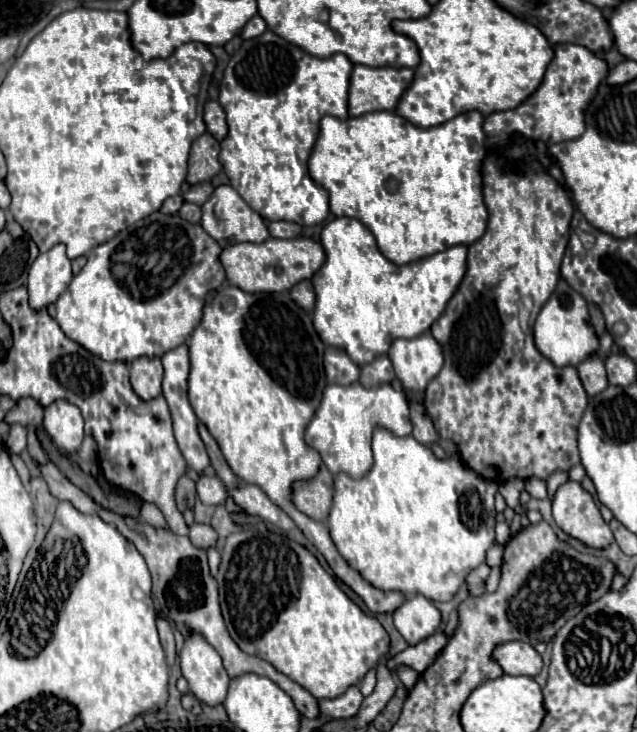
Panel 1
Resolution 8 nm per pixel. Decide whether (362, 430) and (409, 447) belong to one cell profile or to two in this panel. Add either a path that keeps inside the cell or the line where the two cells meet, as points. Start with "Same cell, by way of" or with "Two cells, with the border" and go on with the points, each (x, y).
Two cells, with the border (366, 474), (373, 465), (371, 440), (373, 439), (374, 429), (383, 427), (394, 433), (394, 435), (402, 437), (412, 435)

